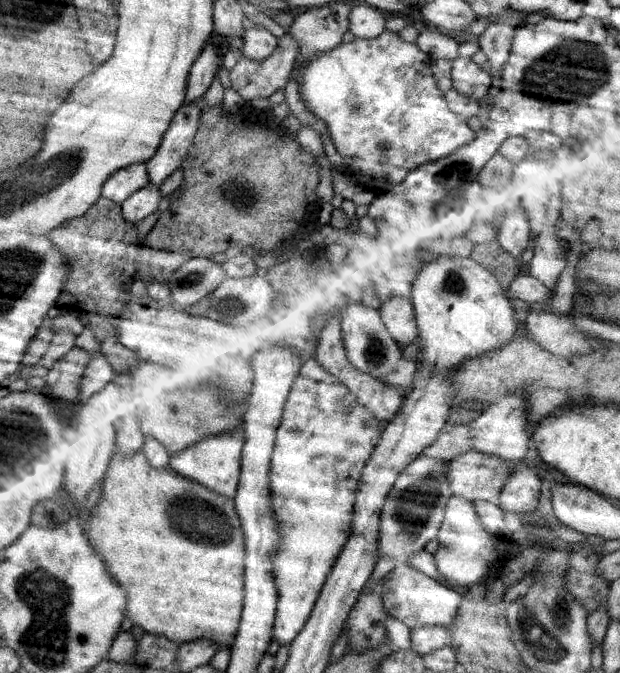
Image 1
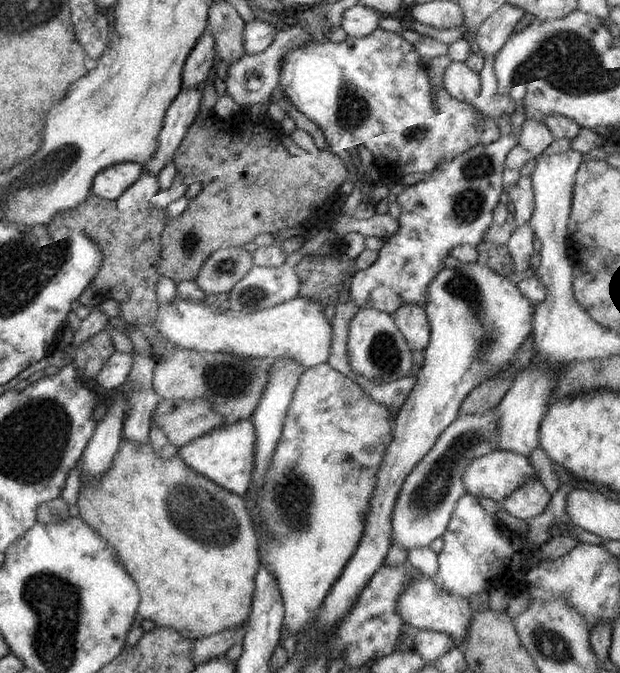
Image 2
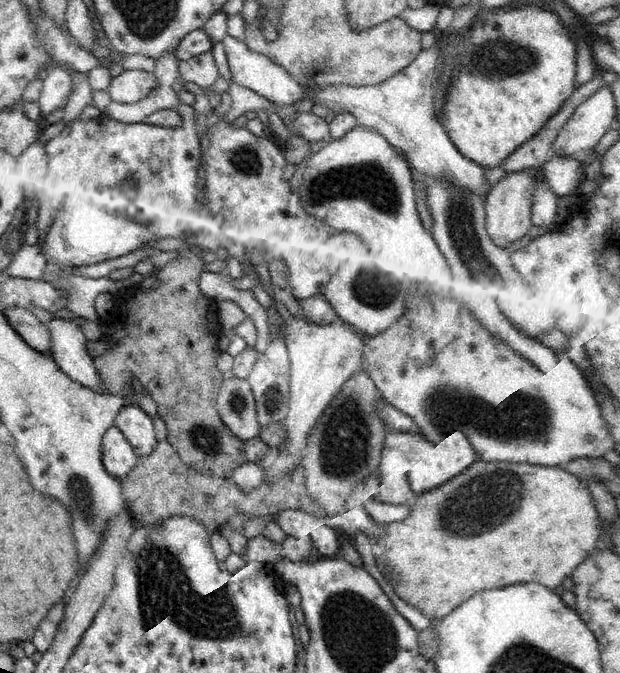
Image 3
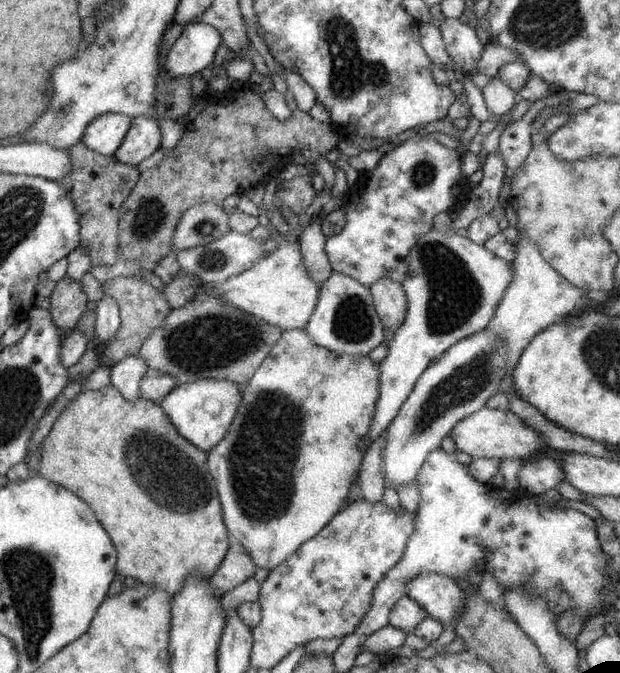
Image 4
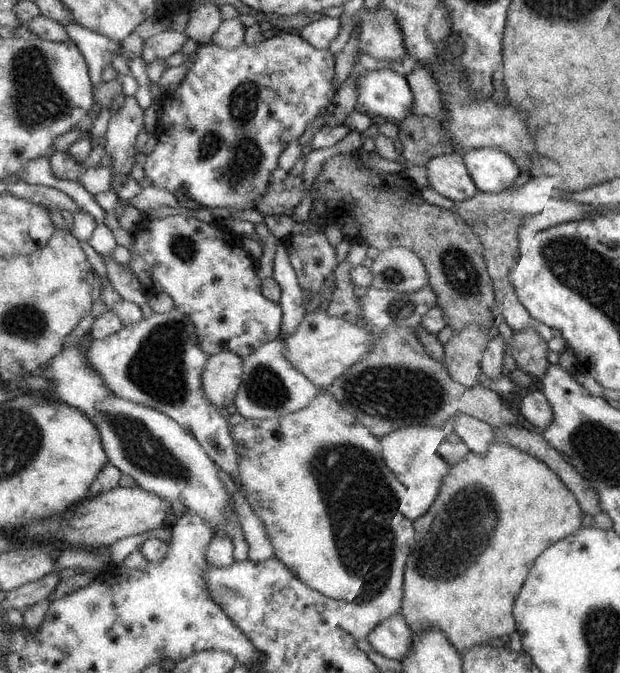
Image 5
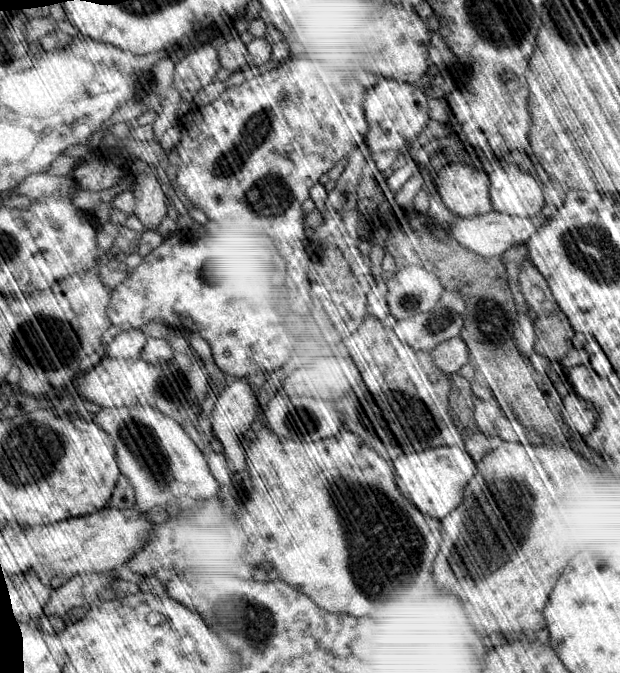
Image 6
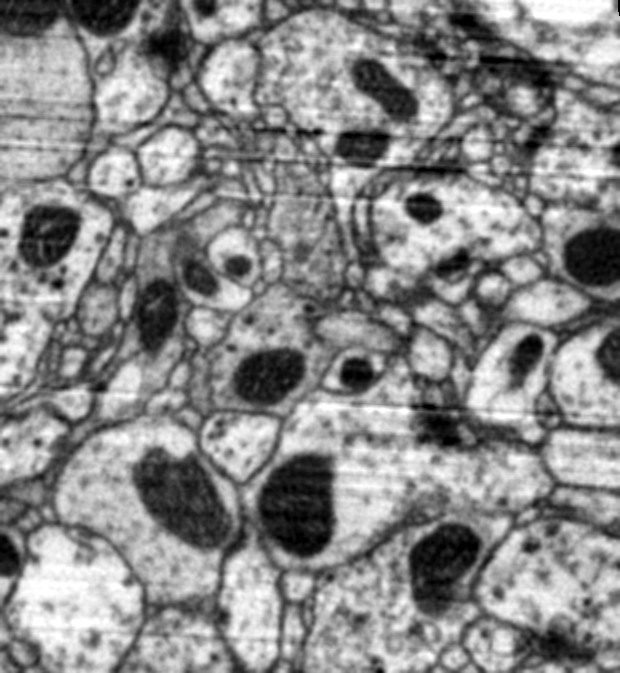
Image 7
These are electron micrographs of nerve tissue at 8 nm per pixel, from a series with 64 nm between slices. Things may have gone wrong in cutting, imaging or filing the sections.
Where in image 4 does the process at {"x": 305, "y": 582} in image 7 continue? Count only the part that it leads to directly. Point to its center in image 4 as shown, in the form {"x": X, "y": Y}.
{"x": 237, "y": 566}

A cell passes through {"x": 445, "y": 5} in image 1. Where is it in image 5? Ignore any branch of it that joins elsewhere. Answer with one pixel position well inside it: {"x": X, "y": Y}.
{"x": 160, "y": 48}

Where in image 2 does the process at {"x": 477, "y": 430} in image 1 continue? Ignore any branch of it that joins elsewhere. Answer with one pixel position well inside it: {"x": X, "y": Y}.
{"x": 562, "y": 332}

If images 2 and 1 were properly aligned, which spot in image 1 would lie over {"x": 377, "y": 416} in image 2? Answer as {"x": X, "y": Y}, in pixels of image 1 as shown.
{"x": 370, "y": 416}

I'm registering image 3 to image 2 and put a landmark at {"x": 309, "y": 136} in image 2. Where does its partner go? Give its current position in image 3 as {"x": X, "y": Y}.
{"x": 144, "y": 254}

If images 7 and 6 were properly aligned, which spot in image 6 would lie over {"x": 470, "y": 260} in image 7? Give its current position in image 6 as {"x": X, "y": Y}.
{"x": 176, "y": 329}

